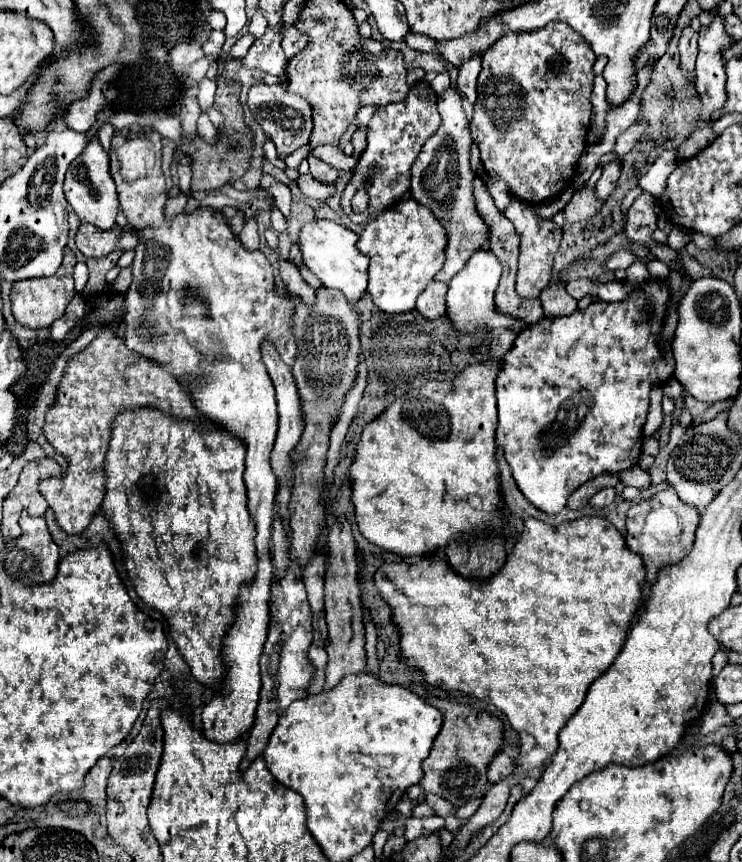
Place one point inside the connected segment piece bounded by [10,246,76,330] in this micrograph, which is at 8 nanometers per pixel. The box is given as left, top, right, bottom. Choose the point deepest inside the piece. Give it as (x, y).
(36, 303)

